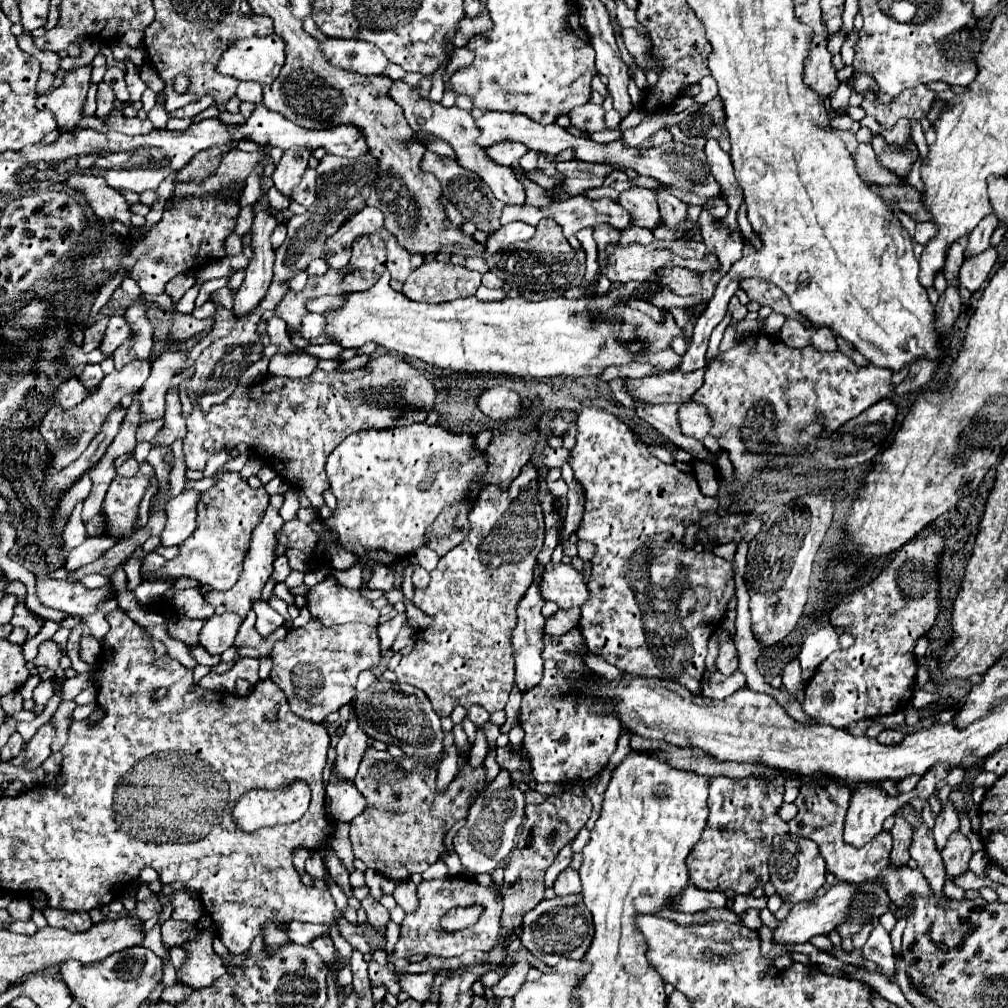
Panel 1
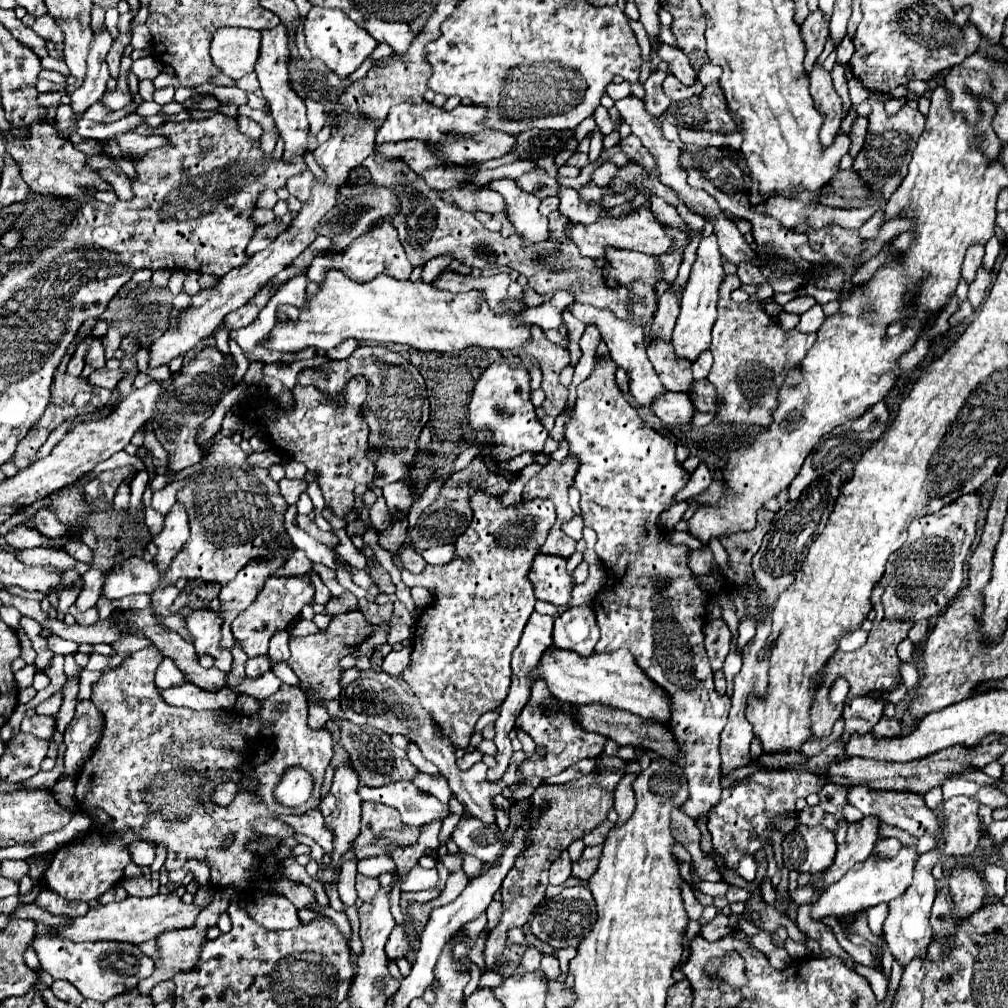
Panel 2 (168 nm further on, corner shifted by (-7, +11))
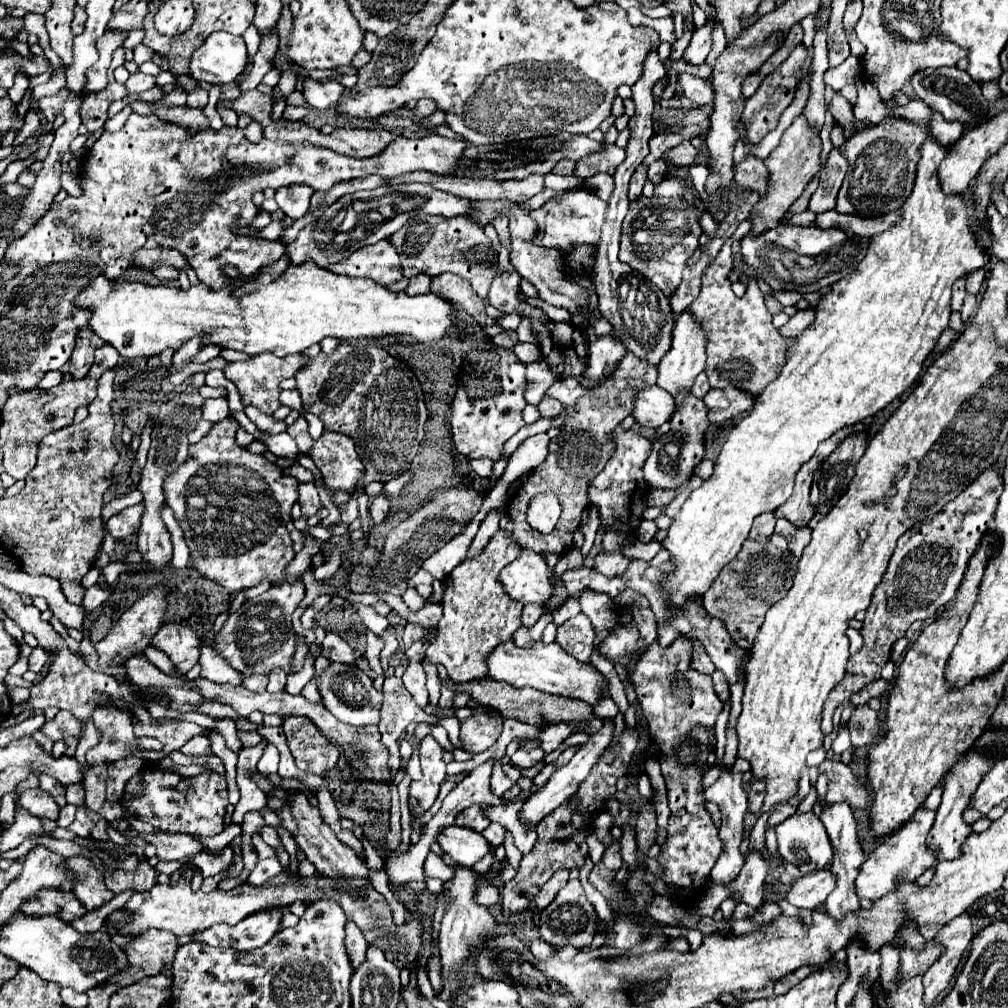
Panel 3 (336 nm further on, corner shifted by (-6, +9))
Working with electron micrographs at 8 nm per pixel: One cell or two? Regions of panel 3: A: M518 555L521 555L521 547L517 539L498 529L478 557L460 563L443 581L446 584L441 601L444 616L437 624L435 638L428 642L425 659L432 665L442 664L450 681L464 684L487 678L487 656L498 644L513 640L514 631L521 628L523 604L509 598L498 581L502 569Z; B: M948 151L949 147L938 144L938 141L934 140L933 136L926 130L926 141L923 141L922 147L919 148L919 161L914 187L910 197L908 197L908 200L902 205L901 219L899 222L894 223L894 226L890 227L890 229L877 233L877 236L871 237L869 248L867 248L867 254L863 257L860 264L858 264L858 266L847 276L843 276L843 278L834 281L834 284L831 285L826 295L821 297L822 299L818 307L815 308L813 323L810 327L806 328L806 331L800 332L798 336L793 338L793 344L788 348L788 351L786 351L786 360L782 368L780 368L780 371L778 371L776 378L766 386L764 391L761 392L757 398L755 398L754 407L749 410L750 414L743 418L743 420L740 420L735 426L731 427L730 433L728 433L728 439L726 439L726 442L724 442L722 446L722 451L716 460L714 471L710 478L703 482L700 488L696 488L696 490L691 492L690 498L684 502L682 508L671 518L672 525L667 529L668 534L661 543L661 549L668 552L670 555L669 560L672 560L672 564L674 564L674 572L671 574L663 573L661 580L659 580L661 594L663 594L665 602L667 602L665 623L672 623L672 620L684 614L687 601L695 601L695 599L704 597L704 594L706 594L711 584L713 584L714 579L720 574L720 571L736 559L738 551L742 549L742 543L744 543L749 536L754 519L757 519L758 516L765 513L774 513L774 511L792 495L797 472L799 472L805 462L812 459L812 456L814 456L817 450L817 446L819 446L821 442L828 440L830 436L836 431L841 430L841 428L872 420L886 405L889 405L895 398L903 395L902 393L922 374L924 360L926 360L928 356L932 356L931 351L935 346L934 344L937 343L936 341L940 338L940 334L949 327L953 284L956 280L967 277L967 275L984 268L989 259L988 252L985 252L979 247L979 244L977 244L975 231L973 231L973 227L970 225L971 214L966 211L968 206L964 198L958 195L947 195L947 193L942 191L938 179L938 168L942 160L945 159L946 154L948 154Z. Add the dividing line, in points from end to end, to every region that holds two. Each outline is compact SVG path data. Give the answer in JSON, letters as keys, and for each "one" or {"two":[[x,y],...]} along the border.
{"A":"one","B":"one"}

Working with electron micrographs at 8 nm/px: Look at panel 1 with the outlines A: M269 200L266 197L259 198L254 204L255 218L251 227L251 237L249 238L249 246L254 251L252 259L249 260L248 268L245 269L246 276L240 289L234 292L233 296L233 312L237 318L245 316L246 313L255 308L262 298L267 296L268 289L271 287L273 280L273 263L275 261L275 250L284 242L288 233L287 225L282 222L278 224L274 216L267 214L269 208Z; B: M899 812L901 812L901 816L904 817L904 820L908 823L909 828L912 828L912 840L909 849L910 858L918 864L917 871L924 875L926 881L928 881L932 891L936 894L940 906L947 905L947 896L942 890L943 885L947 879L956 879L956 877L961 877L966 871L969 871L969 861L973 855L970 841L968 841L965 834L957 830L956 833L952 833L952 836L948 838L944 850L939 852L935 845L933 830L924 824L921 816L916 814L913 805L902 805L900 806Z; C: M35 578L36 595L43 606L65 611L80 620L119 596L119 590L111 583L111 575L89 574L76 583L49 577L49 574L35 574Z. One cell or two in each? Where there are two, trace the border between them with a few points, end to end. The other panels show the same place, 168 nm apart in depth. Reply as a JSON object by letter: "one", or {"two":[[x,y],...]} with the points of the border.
{"A":{"two":[[278,224],[269,235],[270,246],[274,251]]},"B":{"two":[[940,852],[944,875],[947,878]]},"C":{"two":[[79,582],[88,588],[95,588],[110,583]]}}

